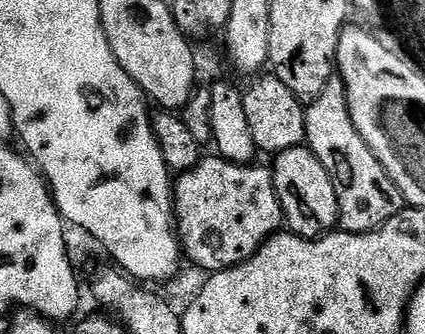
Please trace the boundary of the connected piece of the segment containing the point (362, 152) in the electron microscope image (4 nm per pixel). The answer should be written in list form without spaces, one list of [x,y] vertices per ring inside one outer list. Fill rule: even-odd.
[[[333,76],[326,84],[326,88],[322,88],[322,92],[318,92],[318,96],[307,103],[304,120],[306,122],[304,141],[308,149],[314,152],[314,156],[318,156],[318,160],[322,160],[322,168],[326,168],[326,172],[330,176],[330,184],[334,184],[340,213],[338,226],[343,233],[365,234],[376,230],[382,224],[386,224],[386,220],[398,216],[398,212],[405,209],[406,203],[402,192],[396,187],[394,180],[390,180],[386,168],[382,168],[382,164],[378,164],[378,156],[374,156],[374,152],[370,152],[366,140],[362,140],[362,136],[358,136],[358,128],[354,128],[354,122],[348,111],[348,97],[344,91],[344,82],[340,77]]]

